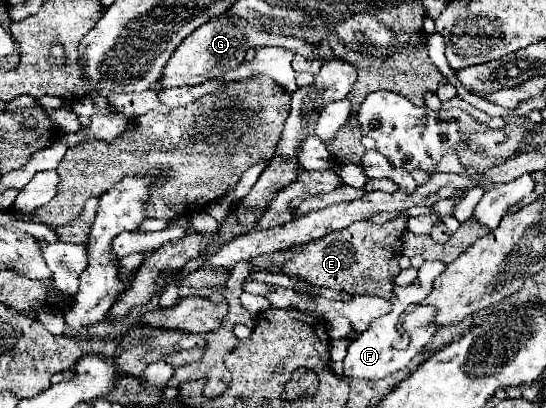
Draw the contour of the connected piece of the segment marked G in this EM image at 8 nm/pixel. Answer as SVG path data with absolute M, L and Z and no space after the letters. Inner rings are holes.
M220 16L210 20L210 24L200 26L192 36L184 38L184 42L176 48L168 64L164 66L164 74L160 80L160 90L168 90L174 86L198 86L206 80L220 78L224 72L234 70L242 64L248 48L254 46L274 46L272 34L256 32L248 28L248 24L240 24L240 20L232 20L228 16Z

